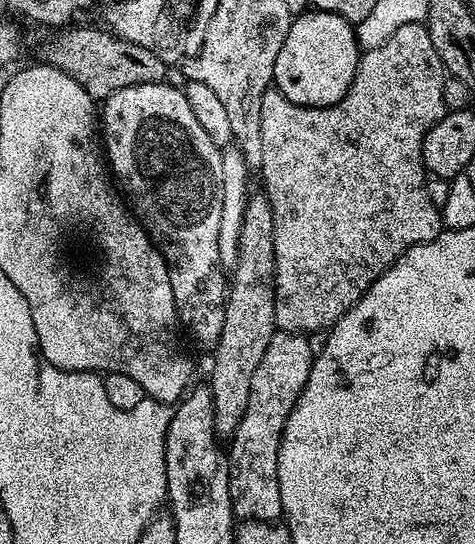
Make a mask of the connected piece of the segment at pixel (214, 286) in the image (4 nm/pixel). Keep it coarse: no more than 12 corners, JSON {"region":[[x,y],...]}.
{"region":[[179,86],[102,103],[106,163],[177,320],[222,333],[224,163]]}

